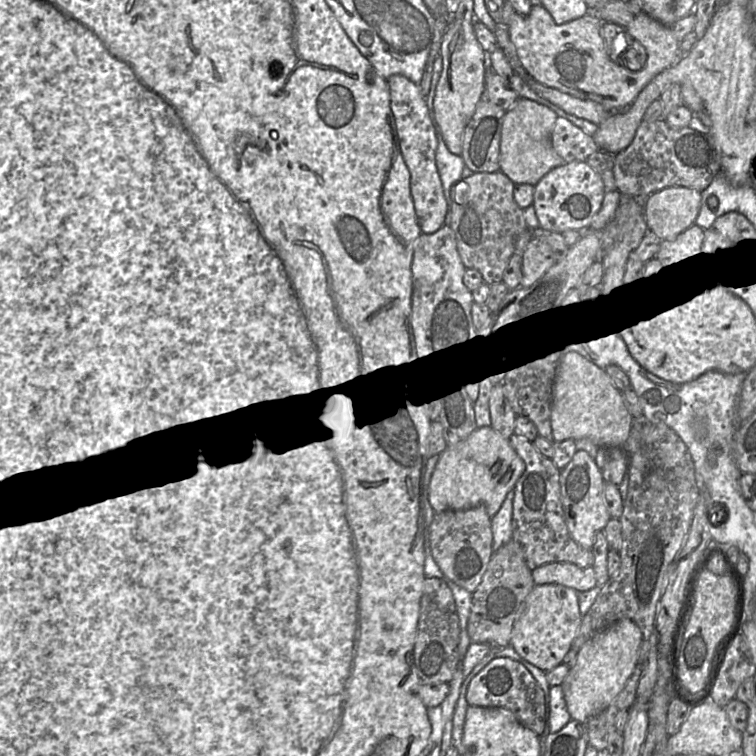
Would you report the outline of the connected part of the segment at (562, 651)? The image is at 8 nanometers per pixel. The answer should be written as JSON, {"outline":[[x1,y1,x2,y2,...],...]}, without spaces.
{"outline":[[560,584,535,585,514,625,510,645,523,659,545,673,563,663,573,646,583,618,577,593,573,588]]}

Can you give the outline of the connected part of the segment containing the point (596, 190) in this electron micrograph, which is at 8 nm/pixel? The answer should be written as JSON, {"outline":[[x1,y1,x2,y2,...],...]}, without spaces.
{"outline":[[573,160,552,168,535,185,533,206,543,229,562,233,566,230,583,231,589,228,601,208,605,195,600,175,586,161]]}

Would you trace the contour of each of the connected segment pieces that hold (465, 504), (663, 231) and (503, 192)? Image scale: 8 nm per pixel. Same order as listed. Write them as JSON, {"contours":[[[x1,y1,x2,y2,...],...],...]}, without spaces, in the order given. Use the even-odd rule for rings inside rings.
{"contours":[[[491,426,476,428,465,440,456,445,447,446,439,455,429,486,429,504,435,512,446,510,482,507,492,518,501,508,507,494,525,470,525,463,510,445,509,439,503,437]],[[670,186,656,191,644,200,644,217,648,231,655,233,661,240,673,240,678,234,694,224,701,206,701,192,683,186]],[[501,171,480,172,460,179,451,189,452,215,449,226,455,234,459,256,466,269,478,270,484,283,489,285,502,282,515,243,528,228,523,209,514,200,514,185]]]}

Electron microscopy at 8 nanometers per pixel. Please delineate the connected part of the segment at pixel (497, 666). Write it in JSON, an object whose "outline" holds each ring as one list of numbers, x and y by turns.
{"outline":[[496,657,471,680,466,694,470,706,510,710,521,724,541,735,545,728,544,692,527,668,508,657]]}

